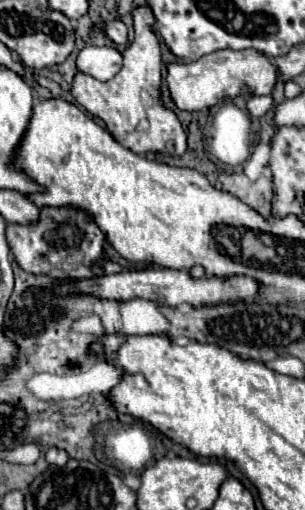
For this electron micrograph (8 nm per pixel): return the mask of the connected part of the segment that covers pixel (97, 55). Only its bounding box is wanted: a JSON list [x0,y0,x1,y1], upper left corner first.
[76,46,122,80]

